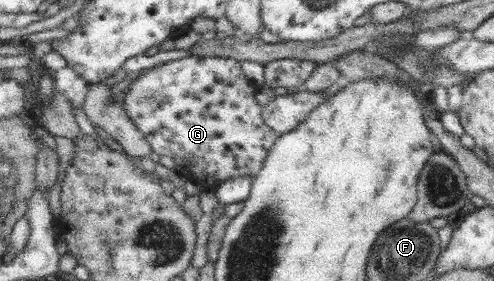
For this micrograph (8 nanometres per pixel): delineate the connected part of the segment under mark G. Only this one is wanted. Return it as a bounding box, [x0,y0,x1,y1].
[123,54,280,188]

